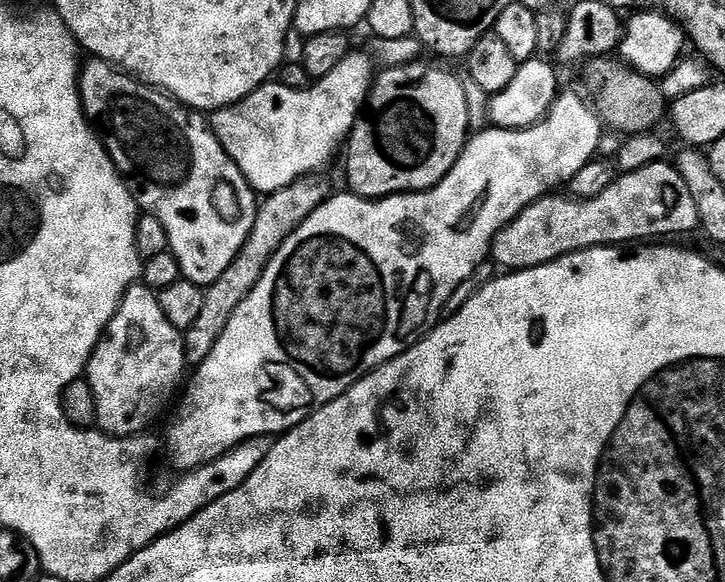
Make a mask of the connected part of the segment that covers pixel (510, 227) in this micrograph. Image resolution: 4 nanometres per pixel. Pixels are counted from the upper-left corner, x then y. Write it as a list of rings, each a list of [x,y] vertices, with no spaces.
[[[657,162],[648,164],[642,170],[634,170],[633,172],[626,172],[617,175],[617,180],[613,184],[608,184],[601,190],[597,196],[592,196],[589,200],[571,200],[568,196],[556,196],[560,194],[549,194],[544,196],[541,200],[535,200],[530,206],[526,206],[519,212],[516,217],[508,224],[501,228],[500,233],[492,239],[492,250],[490,253],[491,259],[497,265],[501,264],[501,269],[504,270],[519,270],[522,268],[537,268],[543,264],[549,264],[557,260],[559,256],[568,256],[572,252],[581,252],[587,248],[603,248],[605,246],[628,246],[633,242],[652,242],[657,238],[676,238],[672,236],[680,236],[683,232],[696,232],[700,226],[700,219],[698,218],[698,206],[694,206],[694,197],[690,195],[690,189],[686,187],[686,182],[682,182],[682,174],[668,162]]]

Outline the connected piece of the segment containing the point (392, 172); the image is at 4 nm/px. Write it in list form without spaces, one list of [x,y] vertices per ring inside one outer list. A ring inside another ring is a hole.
[[[417,59],[412,64],[397,68],[384,68],[372,81],[372,90],[363,112],[356,119],[347,141],[348,184],[353,193],[365,200],[382,200],[402,192],[424,192],[434,187],[456,165],[456,159],[470,139],[467,118],[466,92],[463,79],[439,68],[436,64],[423,64]]]

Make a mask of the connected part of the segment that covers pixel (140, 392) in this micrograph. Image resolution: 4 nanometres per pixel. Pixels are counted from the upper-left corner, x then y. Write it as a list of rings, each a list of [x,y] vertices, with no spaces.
[[[143,283],[133,284],[126,290],[119,310],[104,328],[94,354],[88,359],[86,379],[90,390],[94,390],[96,424],[99,431],[113,438],[127,438],[147,433],[151,429],[148,427],[167,410],[168,403],[172,399],[172,403],[177,399],[186,380],[184,368],[188,367],[183,335],[174,326],[170,326],[170,322],[166,322],[166,314],[162,314],[159,295],[152,289],[145,288]]]

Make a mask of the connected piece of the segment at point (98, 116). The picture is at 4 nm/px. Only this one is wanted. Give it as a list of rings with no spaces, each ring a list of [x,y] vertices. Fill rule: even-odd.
[[[95,58],[89,59],[80,69],[80,101],[84,107],[84,117],[128,183],[137,209],[162,222],[168,247],[174,258],[178,258],[181,277],[201,286],[212,284],[222,275],[222,270],[234,262],[238,250],[242,250],[254,226],[258,196],[246,182],[242,170],[238,170],[230,154],[226,154],[218,142],[209,121],[159,88],[117,70],[105,60]]]

